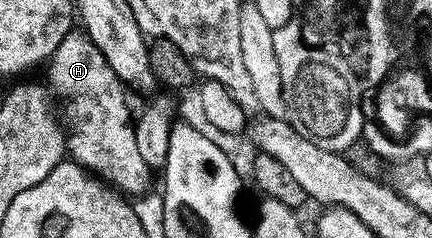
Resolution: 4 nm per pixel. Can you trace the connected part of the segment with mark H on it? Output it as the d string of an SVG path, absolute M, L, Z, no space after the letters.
M72 29L50 56L49 67L49 90L66 99L61 114L68 132L66 150L69 158L127 196L137 197L149 192L152 168L136 149L134 123L126 104L128 91L116 73L112 73L112 65L104 61L104 53L92 45L85 31Z

